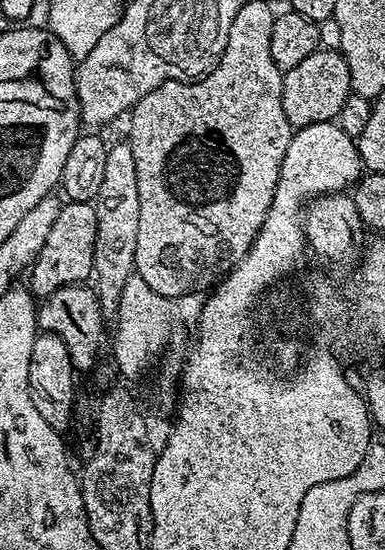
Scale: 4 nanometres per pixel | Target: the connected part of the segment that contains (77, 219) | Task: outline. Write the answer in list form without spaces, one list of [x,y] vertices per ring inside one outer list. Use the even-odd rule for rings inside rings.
[[[67,201],[63,205],[60,216],[56,216],[52,229],[44,239],[44,248],[40,248],[33,266],[28,270],[28,289],[35,299],[46,298],[65,286],[85,283],[94,274],[96,232],[96,212],[91,203]]]

